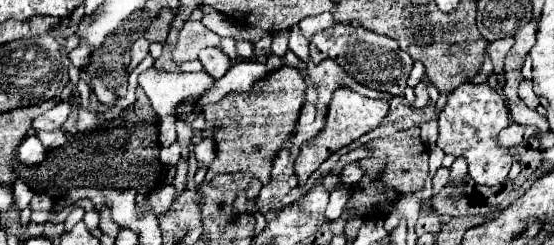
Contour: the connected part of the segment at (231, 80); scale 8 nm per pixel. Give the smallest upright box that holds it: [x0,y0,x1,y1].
[198,62,268,106]

